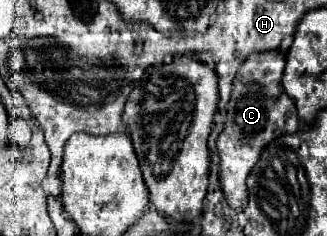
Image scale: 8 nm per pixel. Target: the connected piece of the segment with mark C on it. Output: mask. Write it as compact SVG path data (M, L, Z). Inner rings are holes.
M254 53L248 57L234 79L232 97L226 113L226 127L218 137L218 155L220 155L220 187L228 205L236 211L244 209L248 187L246 179L254 169L262 149L276 137L284 133L298 131L298 113L294 101L282 89L282 71L284 55L274 53Z

